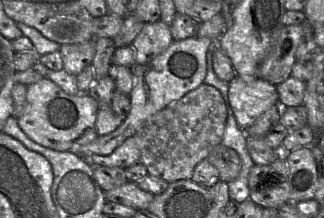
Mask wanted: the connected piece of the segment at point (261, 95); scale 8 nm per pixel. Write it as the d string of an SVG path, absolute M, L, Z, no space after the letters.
M236 76L229 82L228 99L237 124L248 130L267 110L279 105L277 86L261 78Z

